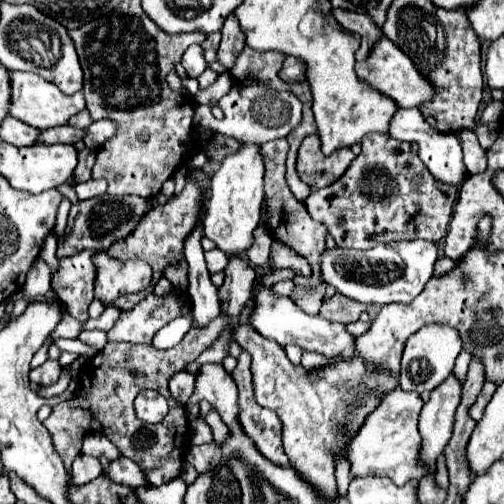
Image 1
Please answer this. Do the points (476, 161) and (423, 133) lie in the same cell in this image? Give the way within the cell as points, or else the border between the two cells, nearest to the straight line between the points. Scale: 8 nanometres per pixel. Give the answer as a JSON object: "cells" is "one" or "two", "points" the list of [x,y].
{"cells":"two","points":[[456,133],[456,135],[459,137],[462,146],[463,160],[468,175]]}

